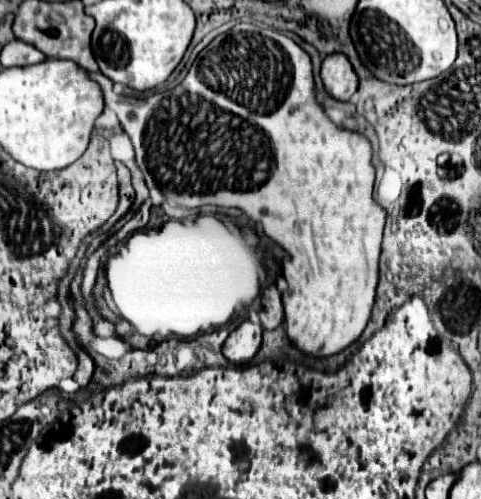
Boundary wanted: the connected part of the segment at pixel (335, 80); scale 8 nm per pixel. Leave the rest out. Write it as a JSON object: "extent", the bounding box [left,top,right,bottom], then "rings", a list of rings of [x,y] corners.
{"extent":[321,53,359,101],"rings":[[[343,53],[327,55],[321,65],[325,89],[339,101],[349,101],[359,87],[359,77]]]}

